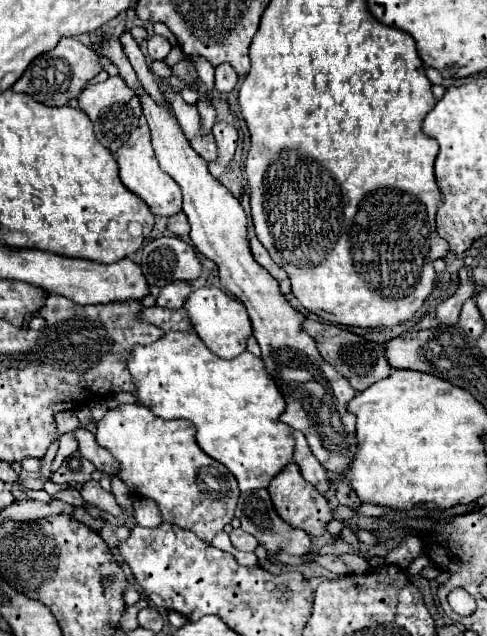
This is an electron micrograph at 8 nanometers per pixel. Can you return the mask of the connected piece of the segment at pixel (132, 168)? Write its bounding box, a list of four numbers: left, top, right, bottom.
[116,125,182,217]

